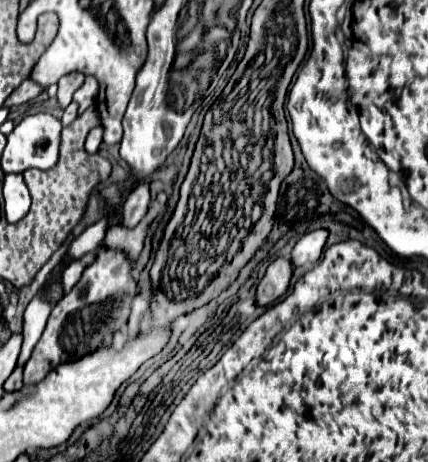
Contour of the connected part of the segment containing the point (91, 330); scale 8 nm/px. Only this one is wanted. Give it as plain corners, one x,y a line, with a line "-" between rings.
99,248
95,262
89,264
73,290
55,304
41,340
37,342
31,358
25,364
23,382
37,384
59,364
75,362
87,354
97,352
103,344
111,342
113,334
127,326
131,314
131,300
139,294
137,280
131,276
133,262
113,248

